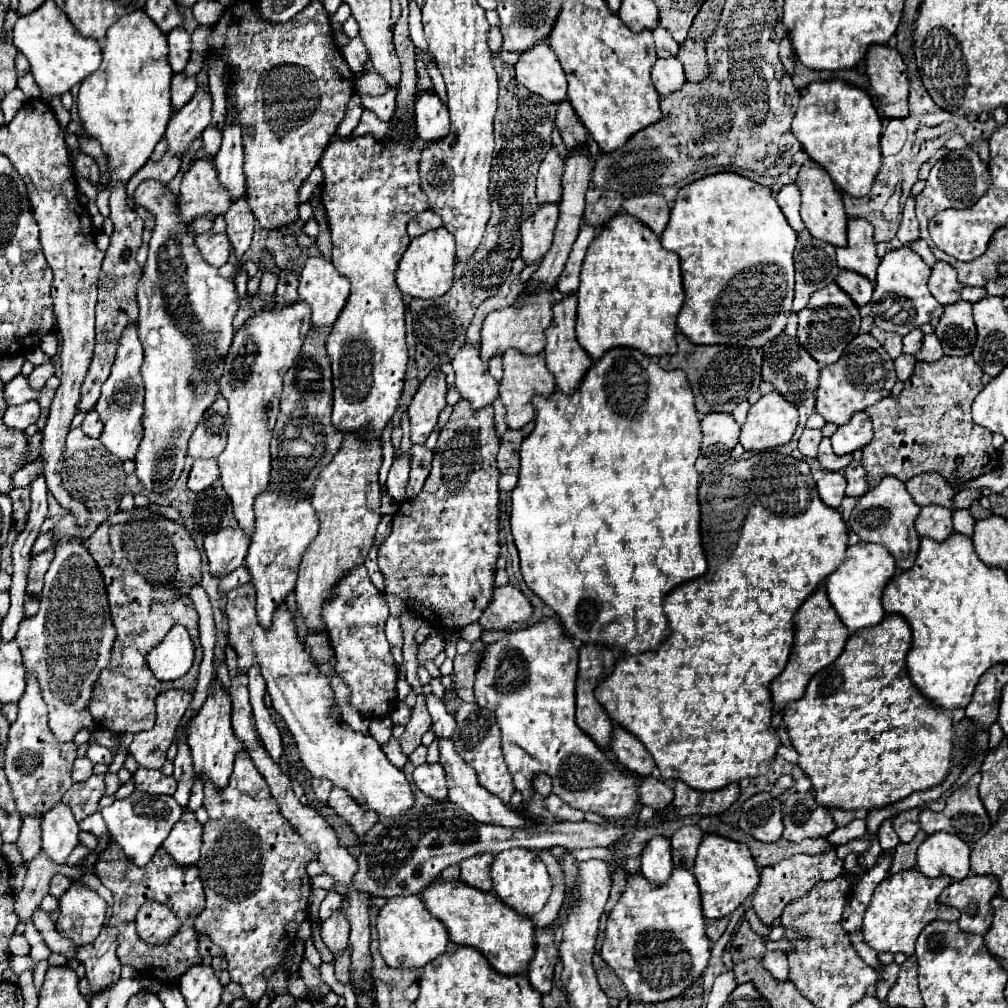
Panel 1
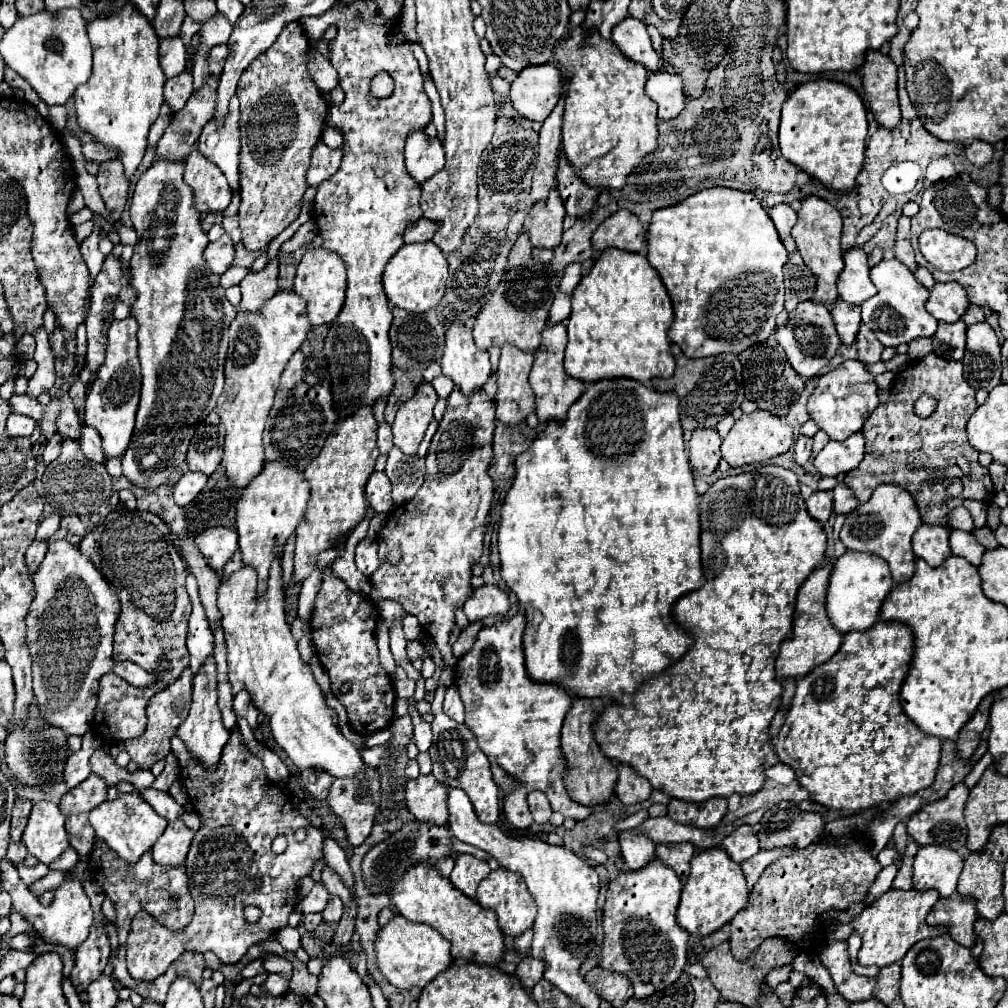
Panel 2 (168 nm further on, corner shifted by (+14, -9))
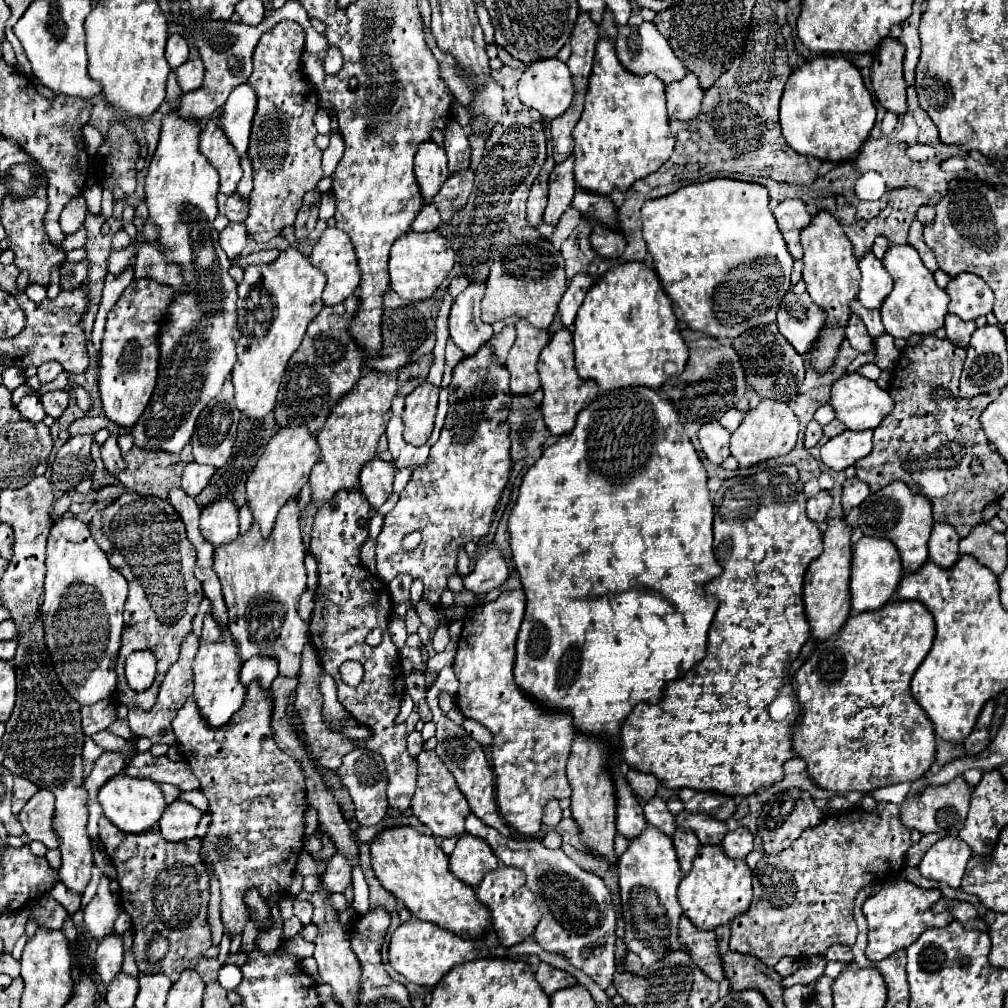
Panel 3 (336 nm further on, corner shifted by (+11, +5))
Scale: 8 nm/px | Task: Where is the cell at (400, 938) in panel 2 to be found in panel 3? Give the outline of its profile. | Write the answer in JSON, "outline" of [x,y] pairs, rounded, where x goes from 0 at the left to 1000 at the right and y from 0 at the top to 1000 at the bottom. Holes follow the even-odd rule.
{"outline":[[[408,910],[404,916],[394,920],[388,930],[386,955],[404,973],[412,977],[420,977],[420,979],[430,979],[451,957],[473,951],[474,942],[473,933],[459,932],[447,924],[434,920],[432,916],[422,916],[422,914],[416,914],[414,910]]]}

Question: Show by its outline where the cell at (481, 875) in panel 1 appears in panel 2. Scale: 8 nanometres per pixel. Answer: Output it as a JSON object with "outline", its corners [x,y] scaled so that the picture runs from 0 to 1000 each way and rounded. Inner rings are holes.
{"outline":[[[452,848],[452,856],[446,874],[464,890],[472,890],[476,874],[486,866],[486,858],[470,848]]]}

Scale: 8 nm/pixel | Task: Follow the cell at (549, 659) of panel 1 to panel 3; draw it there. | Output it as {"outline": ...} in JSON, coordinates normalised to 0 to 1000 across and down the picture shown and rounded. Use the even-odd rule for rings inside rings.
{"outline":[[[517,584],[501,586],[491,596],[469,602],[463,606],[459,614],[459,626],[455,632],[455,644],[451,650],[449,666],[455,674],[455,684],[451,688],[453,703],[479,721],[483,721],[489,729],[487,737],[487,757],[491,765],[491,783],[493,783],[493,799],[495,807],[517,828],[531,828],[537,822],[539,799],[547,793],[566,791],[566,781],[563,777],[563,751],[566,747],[568,735],[568,719],[563,707],[541,705],[529,693],[525,693],[517,684],[513,684],[509,676],[509,660],[511,660],[511,634],[521,608],[521,588]]]}

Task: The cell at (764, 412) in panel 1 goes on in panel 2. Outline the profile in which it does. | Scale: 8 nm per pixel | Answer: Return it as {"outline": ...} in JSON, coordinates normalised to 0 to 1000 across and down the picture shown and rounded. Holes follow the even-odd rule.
{"outline":[[[750,406],[748,410],[744,412],[736,412],[726,428],[718,434],[716,438],[716,453],[724,459],[724,463],[734,463],[734,461],[744,461],[744,459],[754,459],[754,457],[760,457],[764,453],[770,453],[770,451],[776,451],[784,445],[786,441],[786,424],[776,418],[774,414],[762,410],[762,408],[756,408],[756,406]]]}

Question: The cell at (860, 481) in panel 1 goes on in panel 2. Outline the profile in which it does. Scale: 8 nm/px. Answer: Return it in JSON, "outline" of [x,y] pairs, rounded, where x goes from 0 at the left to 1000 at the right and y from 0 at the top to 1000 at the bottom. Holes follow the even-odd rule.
{"outline":[[[831,479],[827,485],[827,507],[829,509],[843,509],[851,503],[851,495],[847,493],[845,485],[839,479]]]}

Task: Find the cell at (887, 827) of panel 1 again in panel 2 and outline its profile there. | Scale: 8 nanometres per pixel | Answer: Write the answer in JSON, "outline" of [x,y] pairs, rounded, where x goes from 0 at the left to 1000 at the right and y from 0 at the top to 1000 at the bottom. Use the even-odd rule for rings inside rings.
{"outline":[[[877,840],[877,842],[873,844],[873,848],[871,848],[871,854],[873,854],[875,860],[885,858],[885,856],[893,856],[893,854],[891,854],[891,846],[889,846],[887,840]]]}

